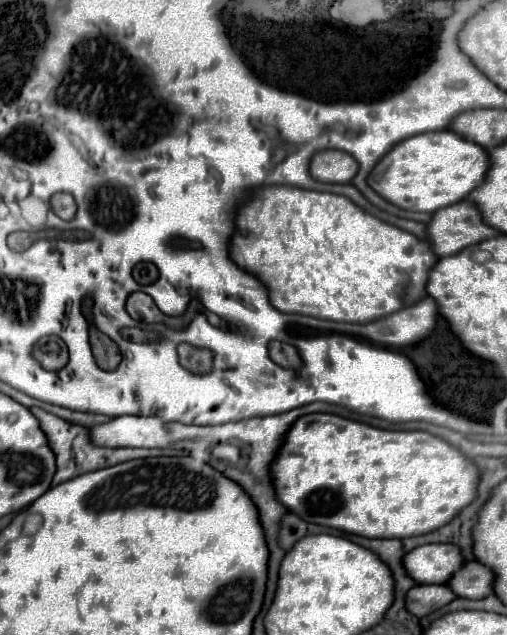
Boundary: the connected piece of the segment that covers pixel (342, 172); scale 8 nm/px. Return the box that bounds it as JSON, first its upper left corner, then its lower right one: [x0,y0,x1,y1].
[311,150,359,184]

